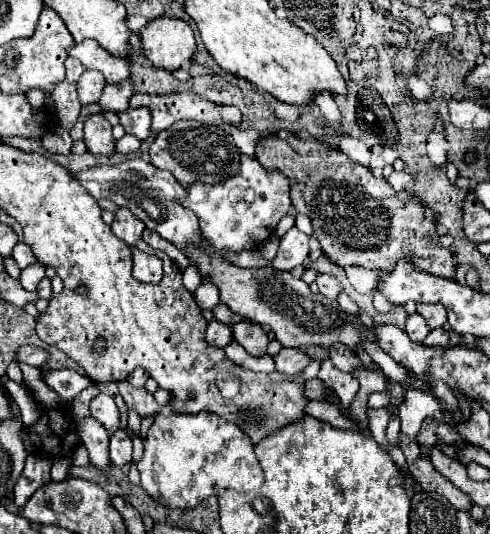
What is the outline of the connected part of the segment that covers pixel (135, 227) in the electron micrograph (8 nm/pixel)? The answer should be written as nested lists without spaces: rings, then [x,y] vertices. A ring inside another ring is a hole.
[[[119,207],[111,223],[111,229],[121,241],[125,241],[133,249],[135,243],[141,239],[141,231],[145,229],[145,225],[131,211],[127,211],[127,207]]]

